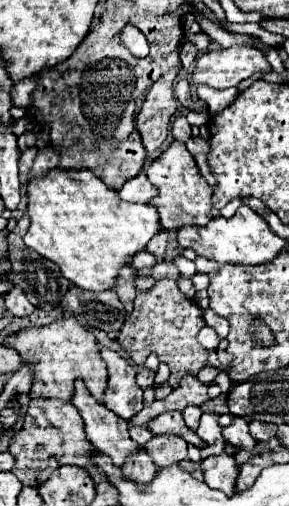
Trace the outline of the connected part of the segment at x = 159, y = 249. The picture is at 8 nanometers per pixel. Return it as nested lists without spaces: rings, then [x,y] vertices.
[[[162,230],[160,236],[158,236],[152,244],[148,244],[148,248],[146,248],[150,254],[156,256],[158,262],[164,262],[164,254],[166,254],[166,238],[168,238],[168,234],[166,234],[166,230]]]

